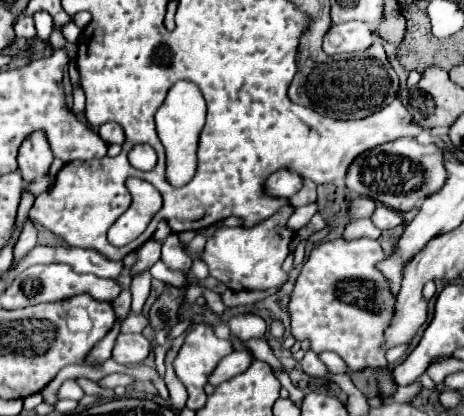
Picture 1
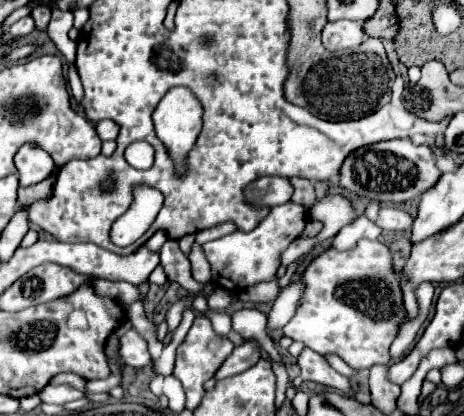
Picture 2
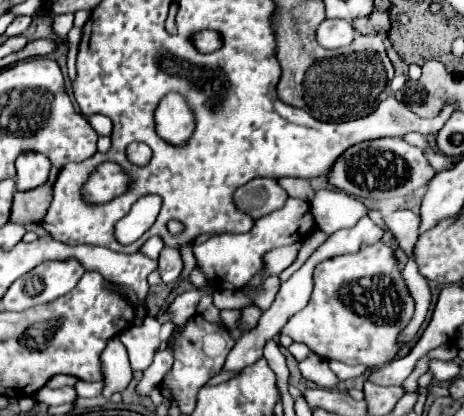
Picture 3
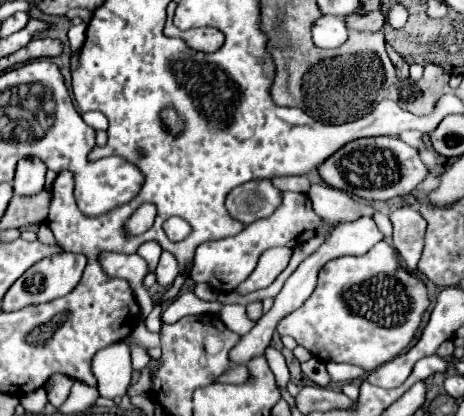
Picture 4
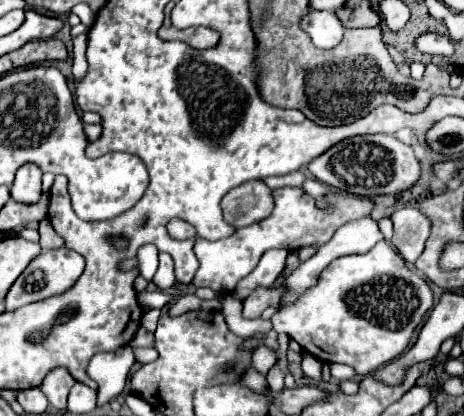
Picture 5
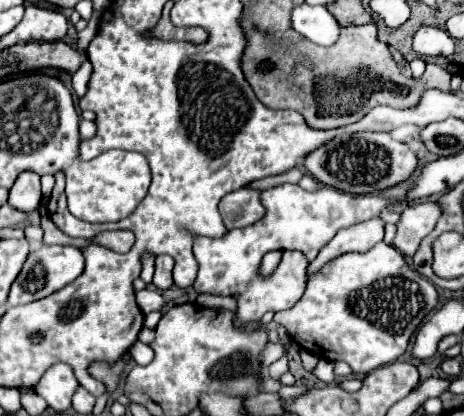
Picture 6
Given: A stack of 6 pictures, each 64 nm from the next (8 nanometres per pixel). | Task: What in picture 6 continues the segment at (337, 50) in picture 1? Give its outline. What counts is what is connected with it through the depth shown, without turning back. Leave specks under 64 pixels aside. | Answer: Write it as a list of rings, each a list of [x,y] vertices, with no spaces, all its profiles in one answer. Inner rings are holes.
[[[302,4],[292,12],[292,28],[320,46],[332,46],[340,36],[340,24],[328,8]]]

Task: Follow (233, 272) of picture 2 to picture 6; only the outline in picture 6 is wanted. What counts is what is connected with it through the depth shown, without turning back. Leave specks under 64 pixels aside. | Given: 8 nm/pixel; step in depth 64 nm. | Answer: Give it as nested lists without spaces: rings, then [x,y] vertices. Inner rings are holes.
[[[282,184],[262,192],[266,202],[266,216],[252,226],[230,230],[222,238],[194,238],[193,253],[200,264],[194,280],[196,292],[208,292],[218,296],[234,296],[238,300],[238,318],[242,322],[260,320],[268,310],[288,310],[300,300],[306,288],[308,260],[314,260],[324,244],[328,244],[340,228],[356,222],[364,222],[388,208],[390,202],[372,194],[352,196],[330,186],[322,186],[316,192],[306,192],[296,184]],[[270,250],[283,251],[280,266],[270,278],[258,274],[260,258]]]

